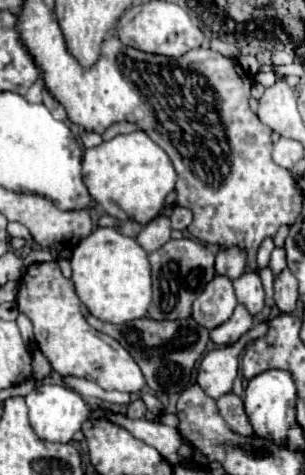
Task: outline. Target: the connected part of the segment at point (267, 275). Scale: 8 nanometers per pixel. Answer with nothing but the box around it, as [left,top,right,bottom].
[260,266,274,306]

